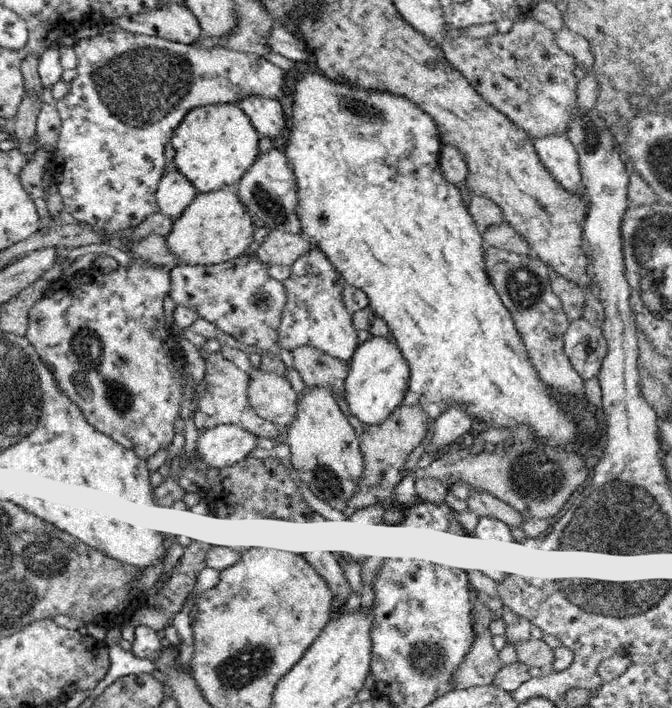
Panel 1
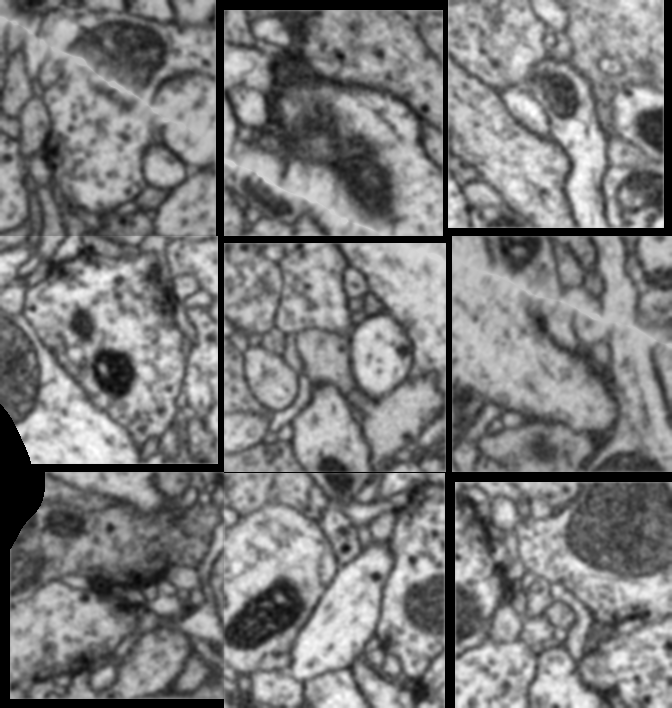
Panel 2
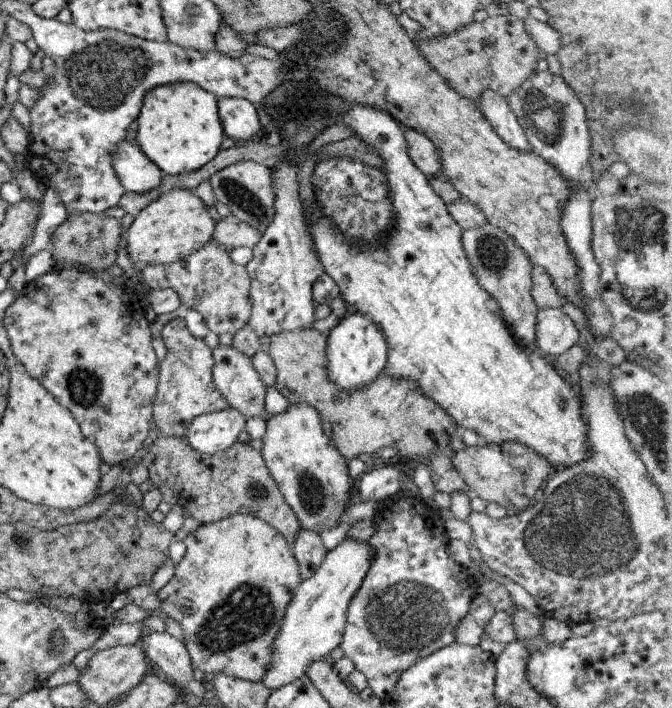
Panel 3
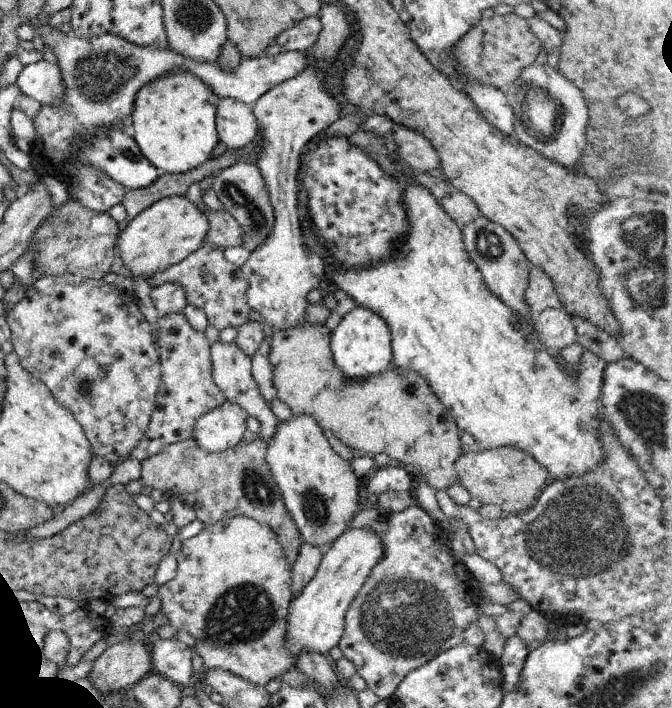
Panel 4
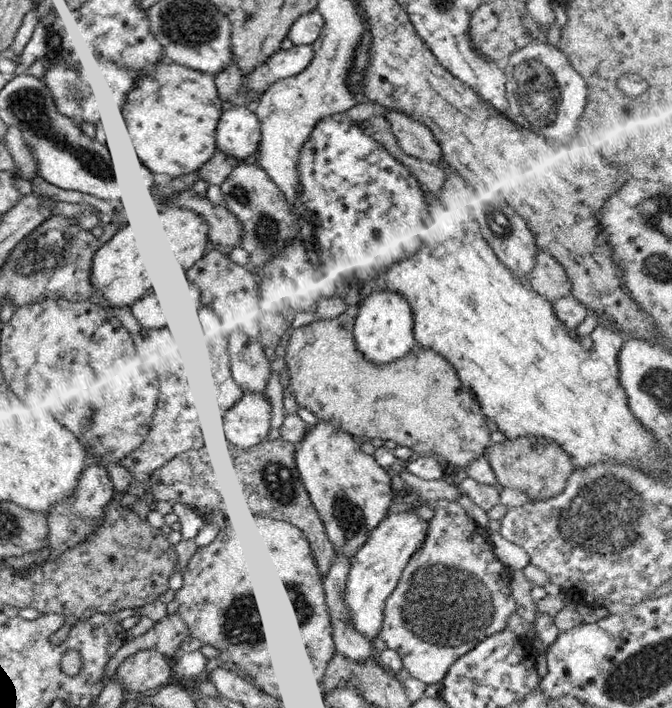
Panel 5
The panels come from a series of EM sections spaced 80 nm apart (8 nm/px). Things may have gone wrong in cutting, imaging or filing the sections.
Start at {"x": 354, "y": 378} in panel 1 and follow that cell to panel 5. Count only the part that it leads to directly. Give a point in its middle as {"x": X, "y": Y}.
{"x": 383, "y": 326}

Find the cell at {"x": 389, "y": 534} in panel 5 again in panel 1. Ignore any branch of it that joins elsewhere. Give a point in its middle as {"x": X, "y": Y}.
{"x": 324, "y": 685}

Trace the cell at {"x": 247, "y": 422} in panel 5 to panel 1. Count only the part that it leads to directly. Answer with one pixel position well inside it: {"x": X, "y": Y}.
{"x": 223, "y": 446}

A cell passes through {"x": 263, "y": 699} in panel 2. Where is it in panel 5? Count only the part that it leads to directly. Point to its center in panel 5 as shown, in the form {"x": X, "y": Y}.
{"x": 230, "y": 687}

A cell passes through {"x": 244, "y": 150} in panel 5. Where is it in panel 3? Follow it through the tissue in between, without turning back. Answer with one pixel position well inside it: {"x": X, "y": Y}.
{"x": 239, "y": 121}

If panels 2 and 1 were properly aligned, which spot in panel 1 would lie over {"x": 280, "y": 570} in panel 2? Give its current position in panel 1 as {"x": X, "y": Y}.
{"x": 271, "y": 613}

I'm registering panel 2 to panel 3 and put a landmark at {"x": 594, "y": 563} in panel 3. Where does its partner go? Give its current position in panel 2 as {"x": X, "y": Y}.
{"x": 636, "y": 559}

